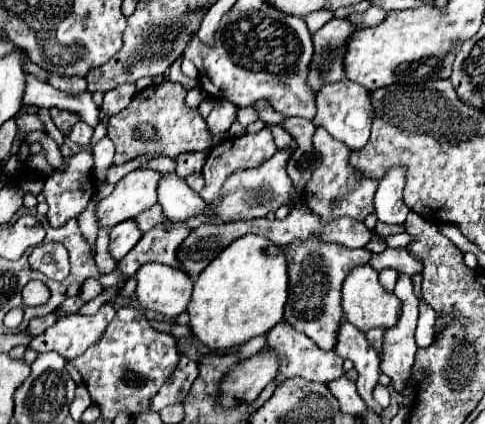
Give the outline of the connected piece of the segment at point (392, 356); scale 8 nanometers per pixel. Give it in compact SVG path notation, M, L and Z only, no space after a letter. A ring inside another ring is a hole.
M400 274L394 294L402 300L402 314L396 326L384 332L380 370L392 380L394 390L402 392L406 380L412 376L414 356L418 350L414 342L414 330L418 320L418 298L414 296L412 282L406 274Z

